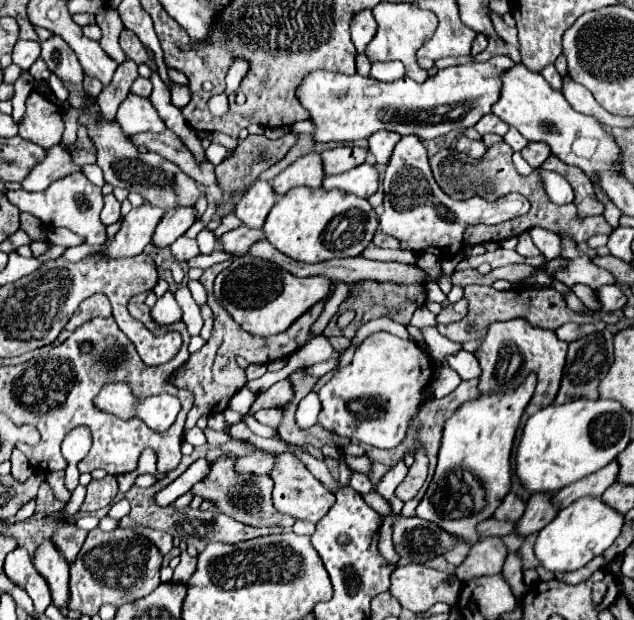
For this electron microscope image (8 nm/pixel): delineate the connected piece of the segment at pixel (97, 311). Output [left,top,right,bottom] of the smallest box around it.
[66,295,112,333]

